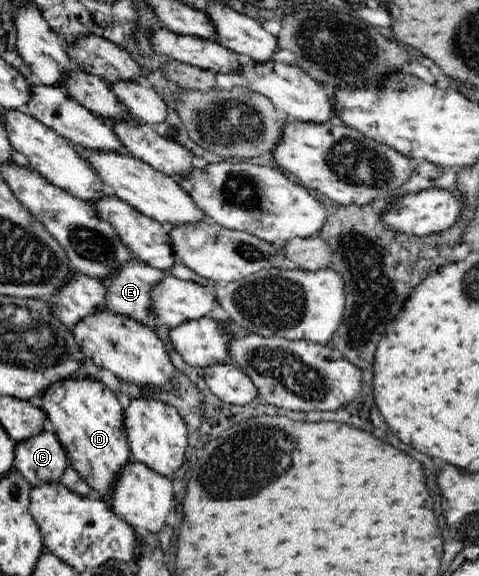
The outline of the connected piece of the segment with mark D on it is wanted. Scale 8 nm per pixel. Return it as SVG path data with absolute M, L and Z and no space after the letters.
M80 373L78 377L55 381L41 396L42 408L47 420L50 420L55 428L58 441L65 449L69 464L86 480L92 488L92 494L102 500L109 501L111 488L115 486L121 468L129 460L129 443L123 422L123 407L119 403L115 392L101 381L91 379Z

